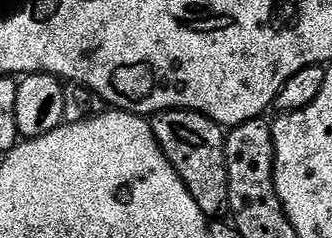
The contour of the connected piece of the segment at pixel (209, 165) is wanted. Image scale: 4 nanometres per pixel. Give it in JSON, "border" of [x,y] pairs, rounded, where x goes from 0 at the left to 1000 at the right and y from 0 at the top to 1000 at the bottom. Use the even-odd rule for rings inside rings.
{"border":[[[488,466],[452,504],[461,576],[497,643],[509,693],[533,710],[545,761],[581,811],[581,845],[617,891],[684,853],[684,697],[678,693],[678,550],[590,466]]]}

